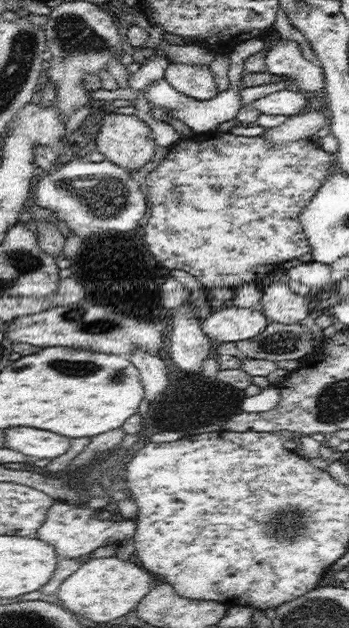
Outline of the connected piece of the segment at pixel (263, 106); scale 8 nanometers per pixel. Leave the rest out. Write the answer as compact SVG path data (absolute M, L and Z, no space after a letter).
M283 89L269 96L263 96L251 105L261 114L297 115L308 107L304 92L294 89Z

